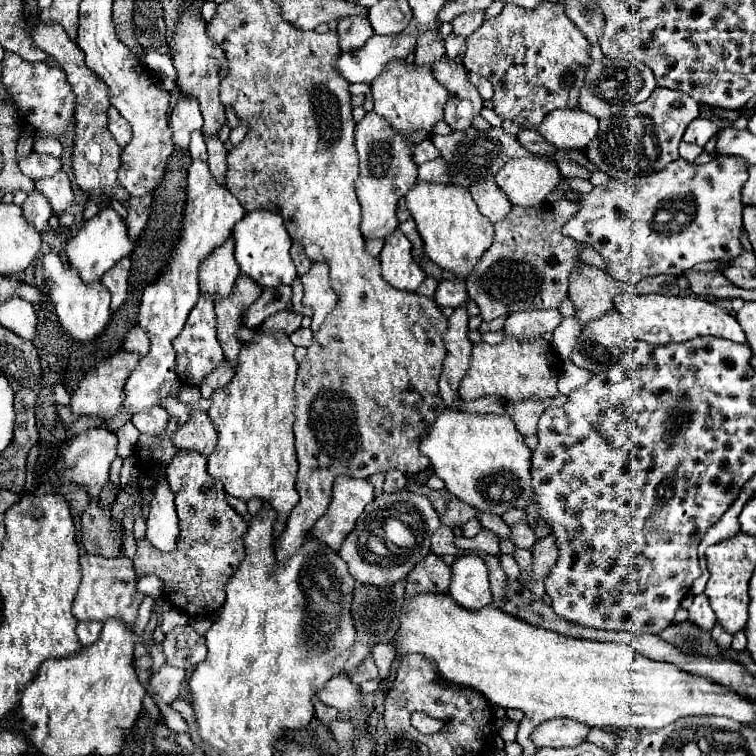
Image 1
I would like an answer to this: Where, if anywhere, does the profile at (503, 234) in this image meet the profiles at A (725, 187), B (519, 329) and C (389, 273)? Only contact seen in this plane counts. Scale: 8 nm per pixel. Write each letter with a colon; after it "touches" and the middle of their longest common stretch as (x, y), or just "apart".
A: touches (566, 222)
B: touches (532, 309)
C: apart

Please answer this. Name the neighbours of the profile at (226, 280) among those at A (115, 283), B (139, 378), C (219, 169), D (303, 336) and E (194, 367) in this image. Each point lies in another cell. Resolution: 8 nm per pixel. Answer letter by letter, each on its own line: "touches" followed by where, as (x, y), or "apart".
A: apart
B: touches (203, 260)
C: apart
D: apart
E: touches (207, 295)

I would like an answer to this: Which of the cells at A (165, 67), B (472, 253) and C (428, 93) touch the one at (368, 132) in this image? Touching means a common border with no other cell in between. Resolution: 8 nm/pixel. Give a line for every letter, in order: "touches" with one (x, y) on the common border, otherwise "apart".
A: apart
B: touches (409, 189)
C: touches (396, 129)

